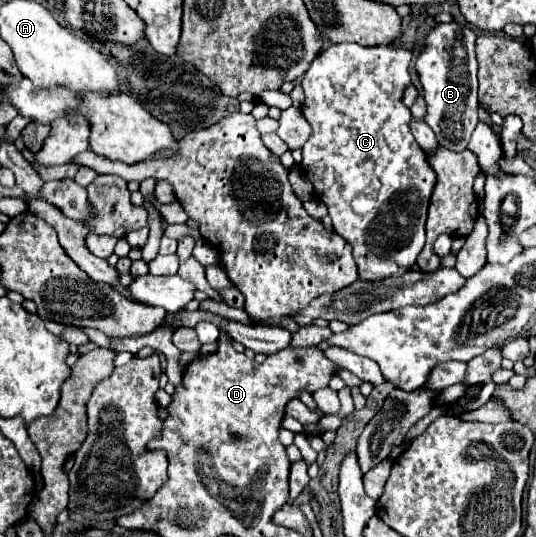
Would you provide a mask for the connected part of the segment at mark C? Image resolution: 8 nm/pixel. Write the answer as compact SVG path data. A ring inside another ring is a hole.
M332 44L328 50L324 50L310 66L310 70L304 74L302 78L302 88L306 94L306 100L302 104L302 114L304 118L310 122L312 126L312 136L310 140L304 144L302 148L302 162L300 162L300 170L304 172L304 176L314 184L314 192L316 196L326 204L328 214L332 218L332 226L334 230L346 238L352 244L354 250L354 260L358 266L358 274L360 280L384 280L390 276L402 276L404 272L408 272L414 264L416 258L420 254L420 250L424 248L426 242L426 232L424 232L424 224L426 224L426 208L430 204L430 192L434 188L434 170L430 168L426 154L422 152L422 148L418 146L418 142L414 140L412 132L410 132L410 110L402 104L402 94L406 90L406 86L410 86L410 74L408 74L408 64L412 60L412 54L396 44L386 44L386 46L358 46L358 44Z

